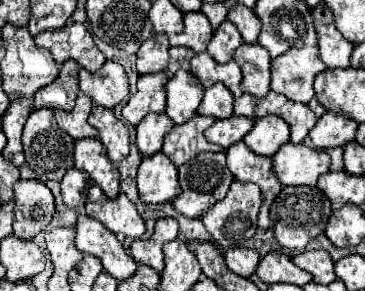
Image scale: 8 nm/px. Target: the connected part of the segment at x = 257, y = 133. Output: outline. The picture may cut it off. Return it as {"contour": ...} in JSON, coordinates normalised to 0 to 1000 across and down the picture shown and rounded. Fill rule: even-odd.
{"contour":[[[726,399],[704,405],[688,460],[677,460],[671,495],[715,536],[748,536],[775,495],[792,488],[792,433],[764,399]]]}

